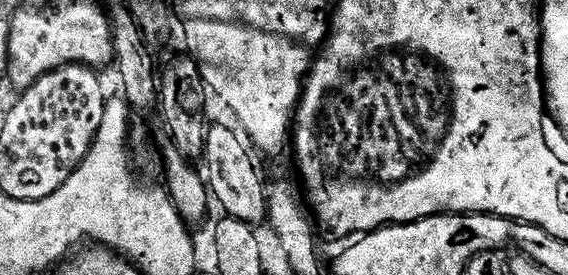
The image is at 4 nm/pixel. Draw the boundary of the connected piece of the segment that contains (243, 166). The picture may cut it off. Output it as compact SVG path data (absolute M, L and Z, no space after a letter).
M211 125L206 135L204 163L206 162L206 181L213 199L224 208L223 213L230 218L242 220L247 226L257 228L267 221L267 187L263 183L241 135L232 128Z

